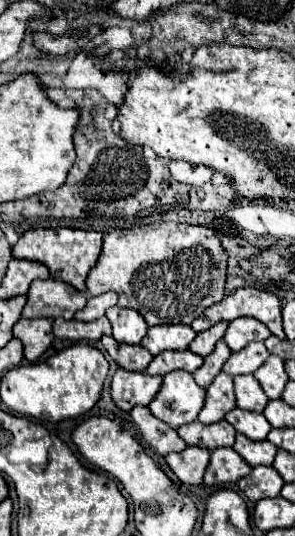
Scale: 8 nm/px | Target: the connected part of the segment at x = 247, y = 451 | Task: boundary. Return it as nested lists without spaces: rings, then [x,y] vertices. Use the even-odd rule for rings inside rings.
[[[236,433],[236,443],[234,443],[234,451],[250,465],[272,465],[274,455],[276,455],[276,447],[270,445],[270,441],[250,441],[248,437],[244,437],[242,433]]]

